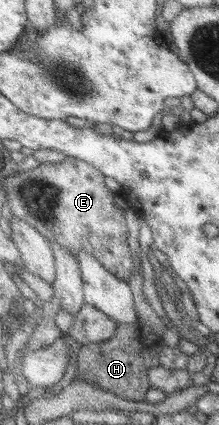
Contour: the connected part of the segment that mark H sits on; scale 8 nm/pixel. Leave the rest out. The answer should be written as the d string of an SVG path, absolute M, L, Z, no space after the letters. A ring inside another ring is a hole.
M136 318L132 325L116 325L116 330L108 340L92 342L78 348L75 376L102 391L112 393L118 399L144 401L144 395L150 390L146 366L150 362L152 366L159 366L156 353L164 346L161 335L152 333L150 328Z

